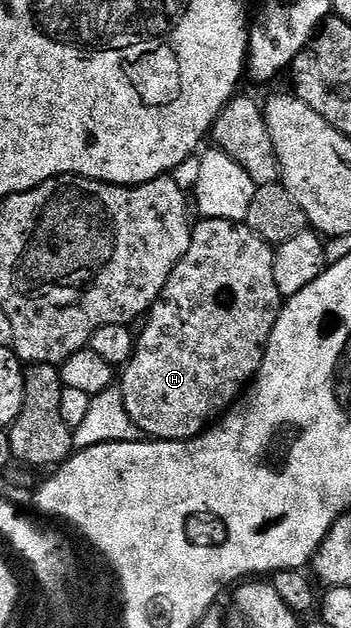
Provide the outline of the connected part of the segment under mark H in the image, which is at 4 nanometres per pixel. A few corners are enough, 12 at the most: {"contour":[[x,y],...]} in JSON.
{"contour":[[201,219],[119,375],[153,441],[194,439],[256,376],[274,248]]}

